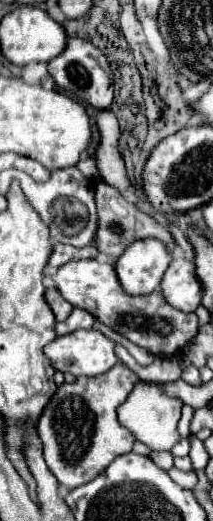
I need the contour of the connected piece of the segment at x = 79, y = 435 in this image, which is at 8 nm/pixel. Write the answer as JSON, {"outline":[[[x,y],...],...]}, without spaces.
{"outline":[[[116,363],[104,375],[76,377],[74,383],[62,383],[36,421],[36,431],[44,443],[44,459],[50,471],[66,489],[76,489],[92,481],[118,455],[132,451],[134,435],[118,423],[116,409],[134,389],[138,375],[124,363]]]}

